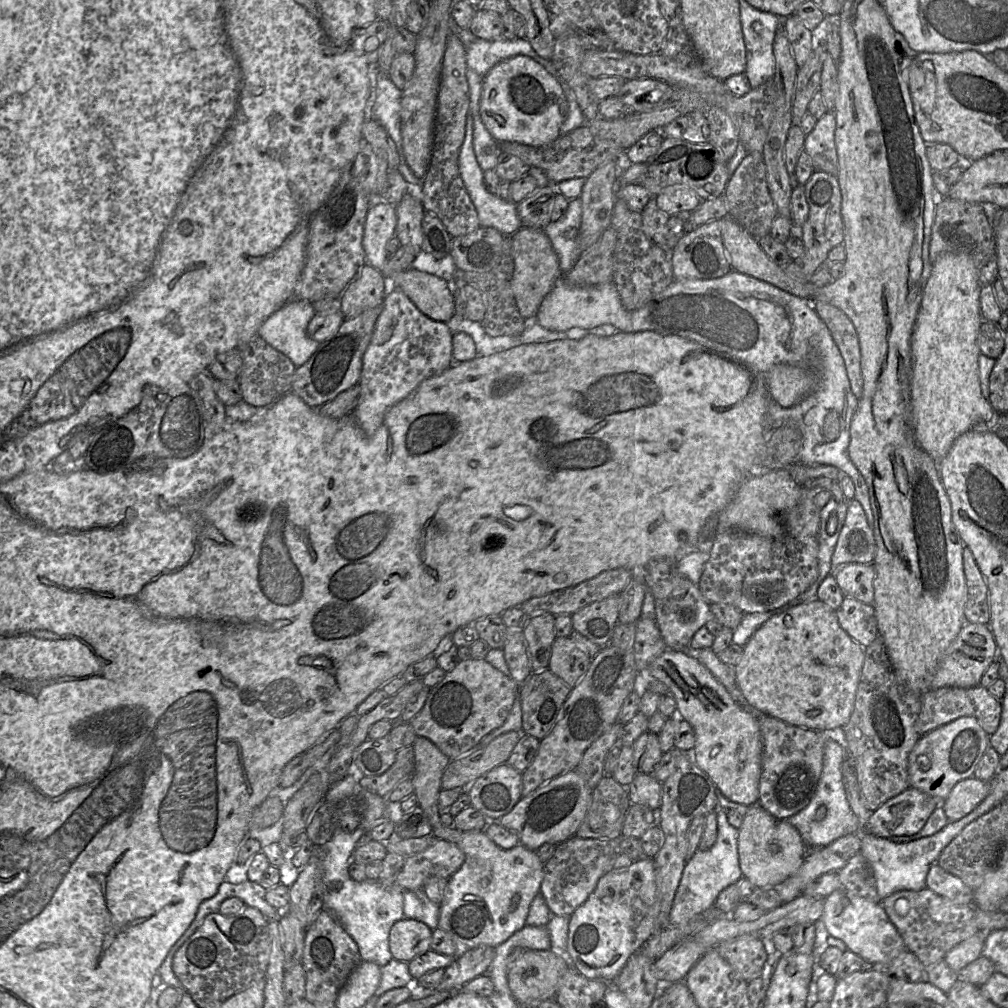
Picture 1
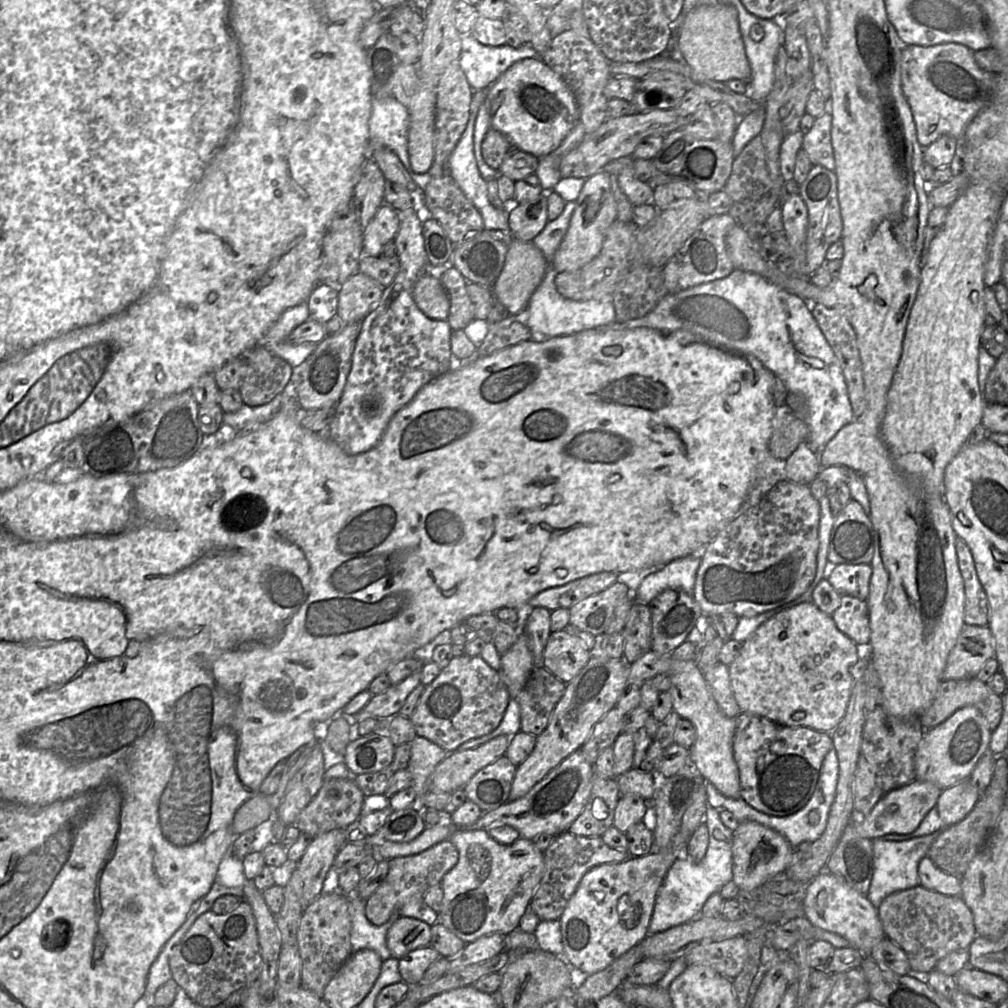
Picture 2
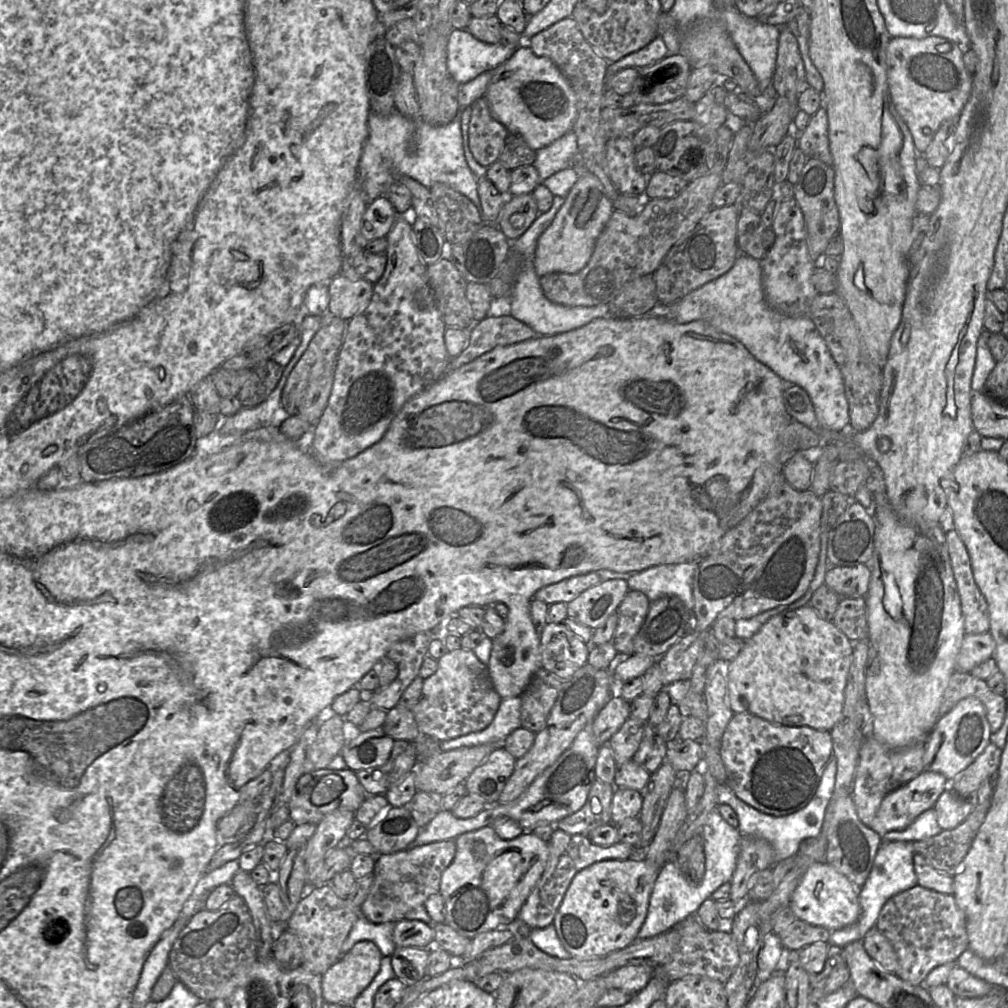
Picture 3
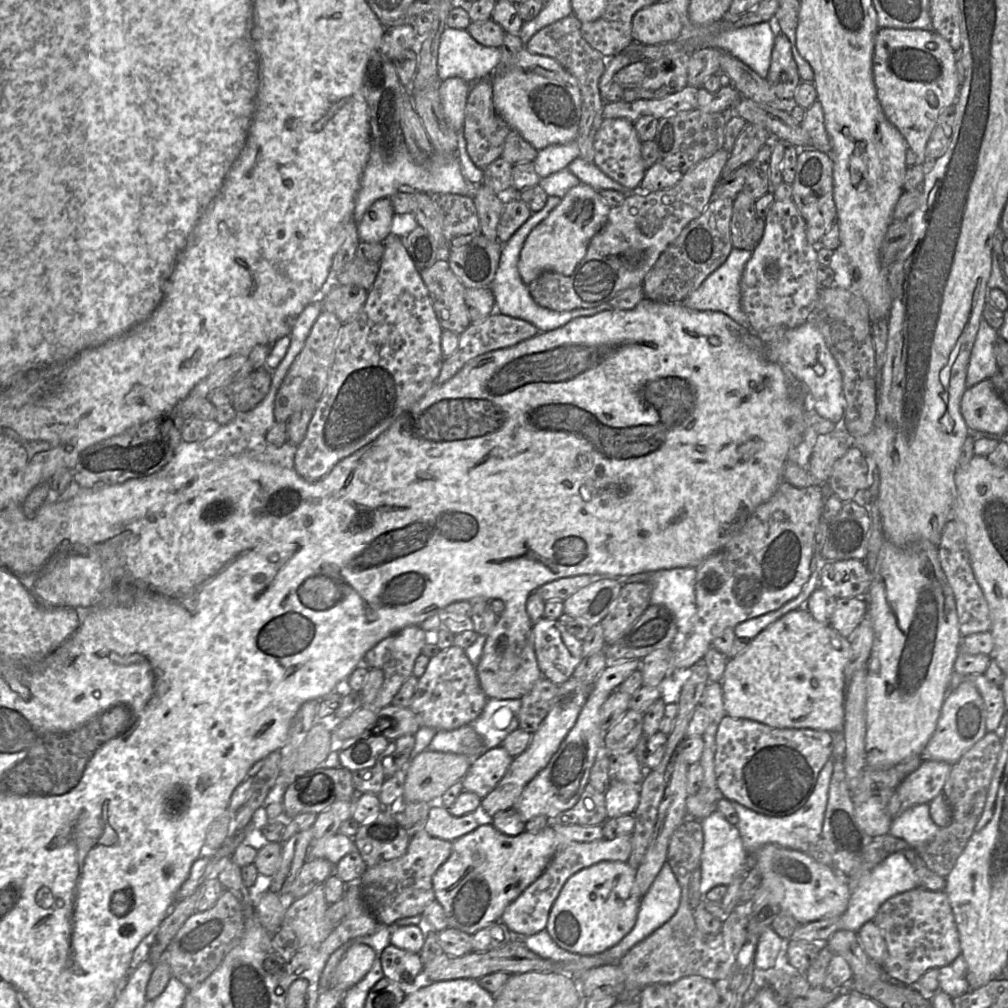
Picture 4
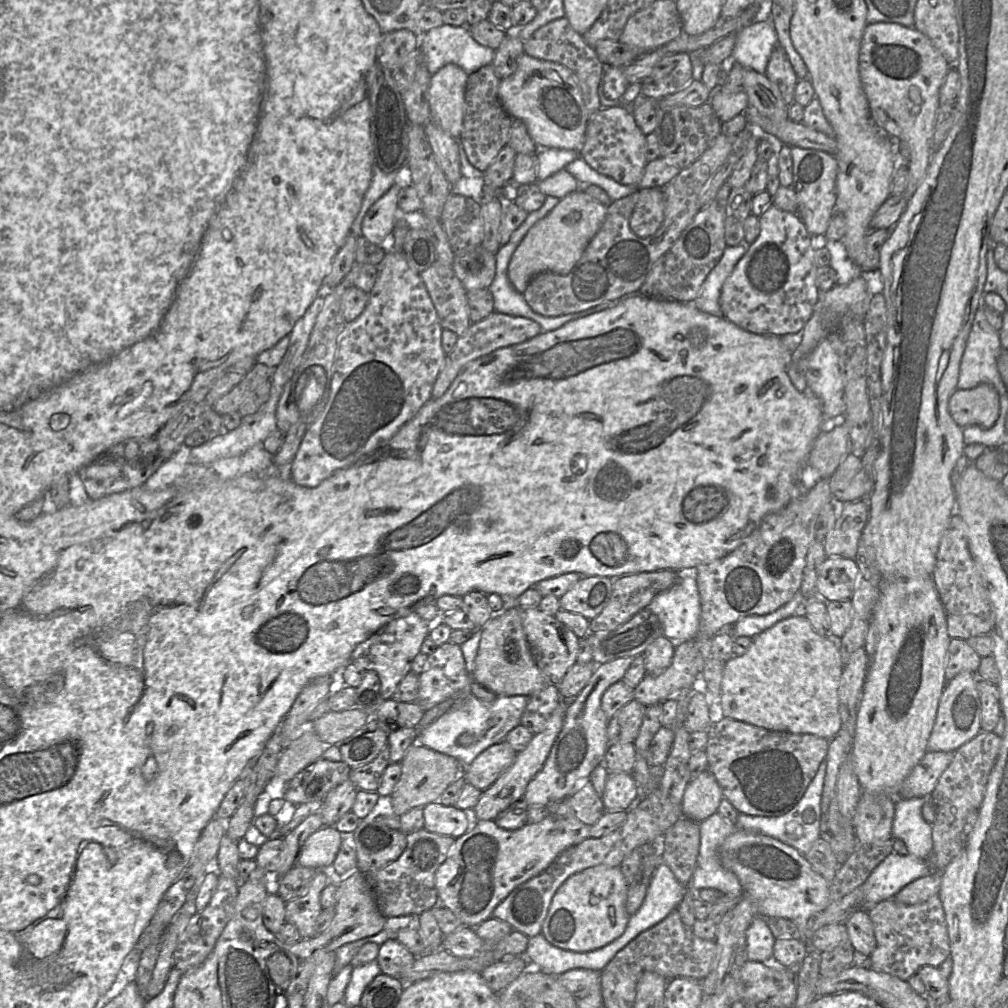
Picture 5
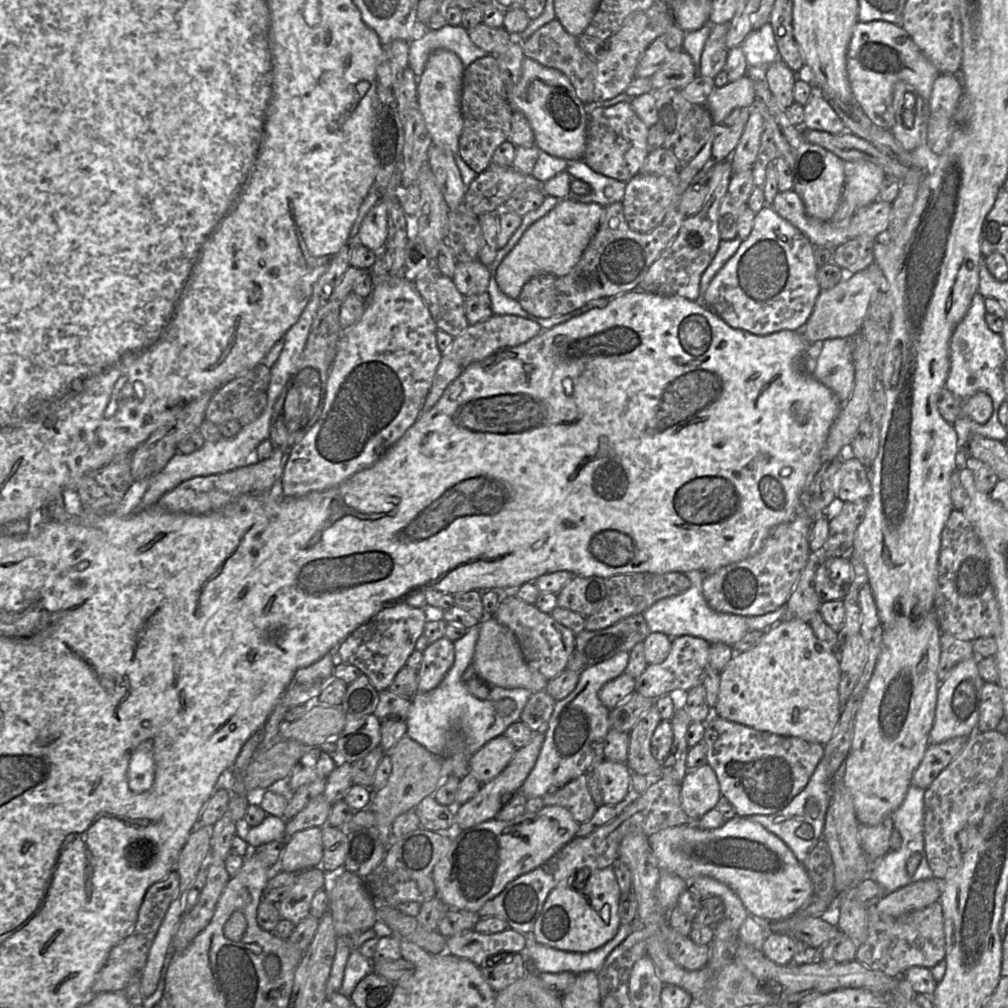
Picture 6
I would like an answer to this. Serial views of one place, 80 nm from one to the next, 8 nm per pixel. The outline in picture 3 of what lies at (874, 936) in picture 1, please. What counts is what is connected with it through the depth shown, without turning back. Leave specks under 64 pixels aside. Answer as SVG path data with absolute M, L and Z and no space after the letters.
M825 862L812 864L793 892L789 907L797 919L829 930L855 923L861 913L858 888Z

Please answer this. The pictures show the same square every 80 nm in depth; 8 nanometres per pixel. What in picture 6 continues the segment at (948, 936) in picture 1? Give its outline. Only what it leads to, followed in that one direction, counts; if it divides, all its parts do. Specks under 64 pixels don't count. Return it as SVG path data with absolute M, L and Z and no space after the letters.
M939 902L900 917L884 916L875 908L868 908L867 924L868 936L866 941L857 947L855 960L868 968L881 971L891 977L901 977L911 967L920 966L931 969L945 958L944 918Z

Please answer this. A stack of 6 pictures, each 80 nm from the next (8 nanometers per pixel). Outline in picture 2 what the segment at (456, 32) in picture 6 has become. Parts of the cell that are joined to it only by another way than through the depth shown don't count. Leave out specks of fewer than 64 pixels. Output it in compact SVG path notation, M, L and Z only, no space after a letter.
M470 34L462 35L459 65L473 90L485 90L514 62L526 58L540 58L530 43L518 47L508 44L489 46Z

